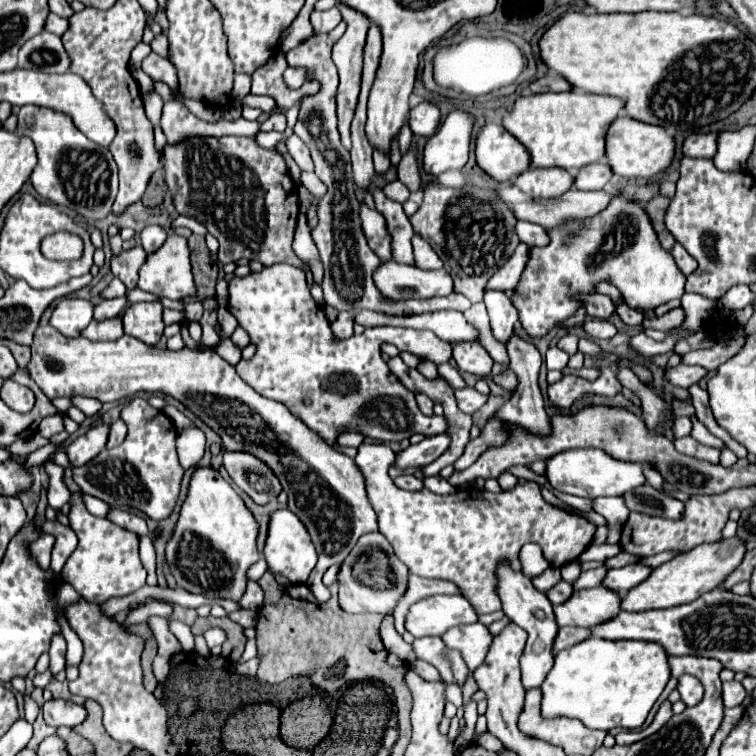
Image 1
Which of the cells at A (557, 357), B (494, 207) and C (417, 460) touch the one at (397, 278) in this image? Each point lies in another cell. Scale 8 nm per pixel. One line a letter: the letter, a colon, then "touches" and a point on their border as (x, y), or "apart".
A: apart
B: touches (451, 277)
C: apart

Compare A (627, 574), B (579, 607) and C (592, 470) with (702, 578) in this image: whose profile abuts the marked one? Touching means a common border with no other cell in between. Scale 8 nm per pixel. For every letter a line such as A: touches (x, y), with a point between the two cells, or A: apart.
A: touches (638, 583)
B: touches (621, 603)
C: apart

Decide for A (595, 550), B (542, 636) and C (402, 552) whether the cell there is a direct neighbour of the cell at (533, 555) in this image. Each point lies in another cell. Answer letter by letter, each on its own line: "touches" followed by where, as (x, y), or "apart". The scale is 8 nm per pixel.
A: apart
B: touches (525, 575)
C: touches (541, 551)

